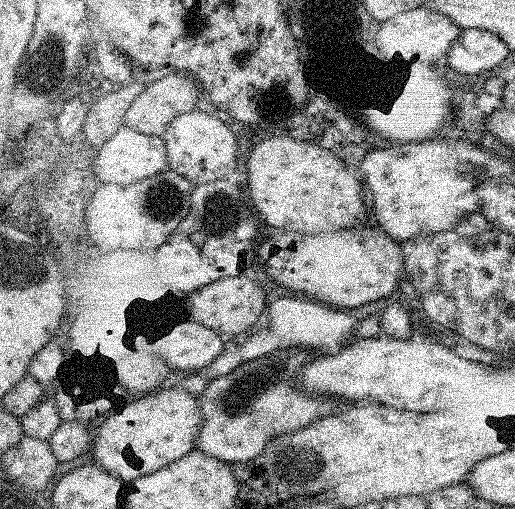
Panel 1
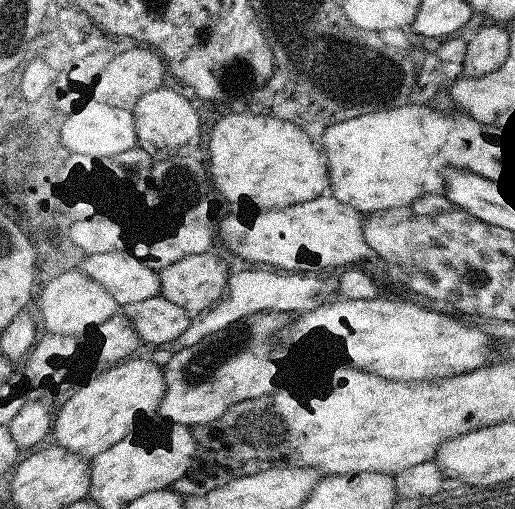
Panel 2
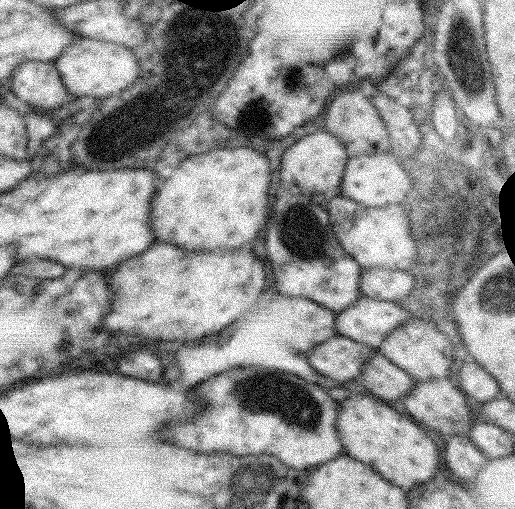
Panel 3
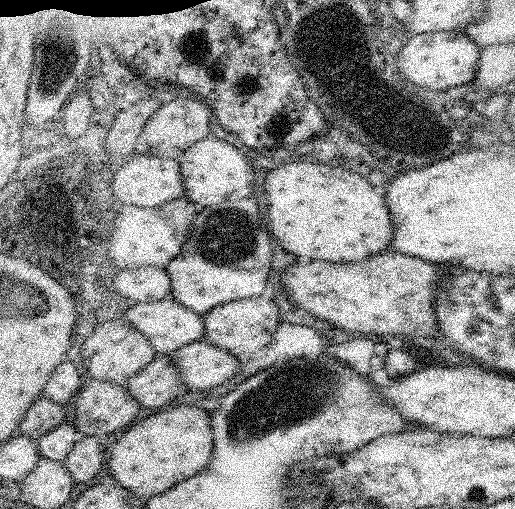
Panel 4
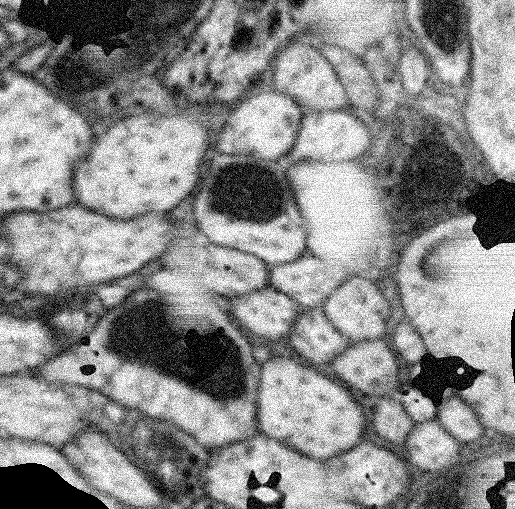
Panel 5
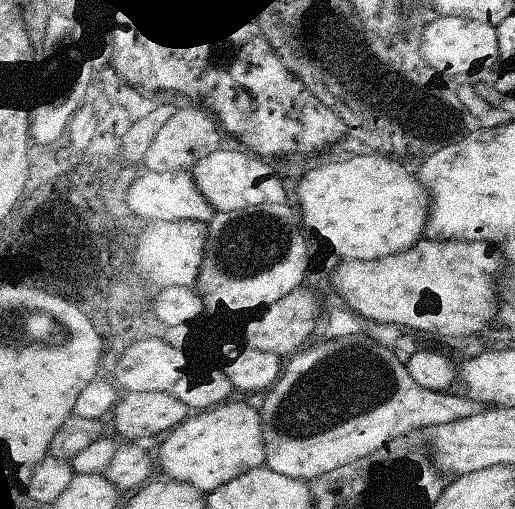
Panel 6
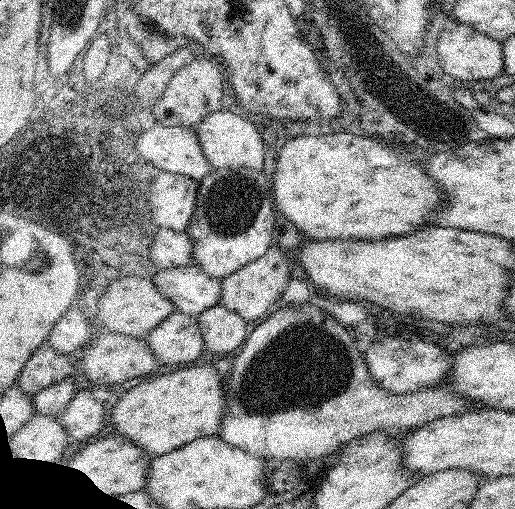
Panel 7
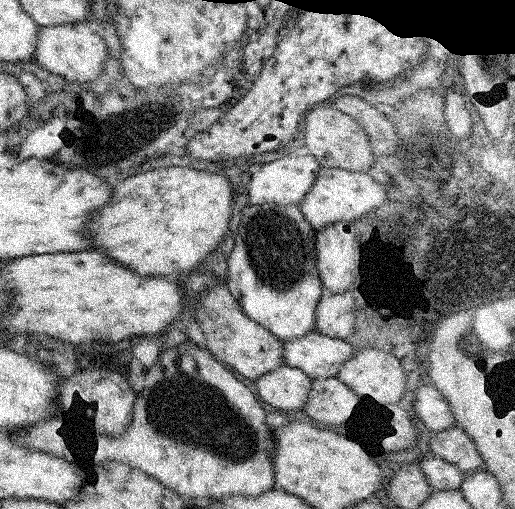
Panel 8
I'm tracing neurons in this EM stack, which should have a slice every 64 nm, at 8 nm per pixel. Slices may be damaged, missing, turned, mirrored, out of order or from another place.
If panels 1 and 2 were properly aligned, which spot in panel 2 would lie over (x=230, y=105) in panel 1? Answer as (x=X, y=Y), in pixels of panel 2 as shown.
(x=192, y=82)

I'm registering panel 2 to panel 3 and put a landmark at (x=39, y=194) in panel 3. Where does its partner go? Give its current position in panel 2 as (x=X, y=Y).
(x=445, y=119)

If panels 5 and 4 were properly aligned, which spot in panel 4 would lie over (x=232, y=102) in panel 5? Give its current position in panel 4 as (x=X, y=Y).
(x=252, y=148)

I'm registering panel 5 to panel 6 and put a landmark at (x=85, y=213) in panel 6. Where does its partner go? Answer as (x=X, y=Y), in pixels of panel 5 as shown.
(x=403, y=150)

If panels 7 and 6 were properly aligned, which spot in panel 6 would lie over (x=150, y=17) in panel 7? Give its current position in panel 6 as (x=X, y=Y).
(x=136, y=72)

